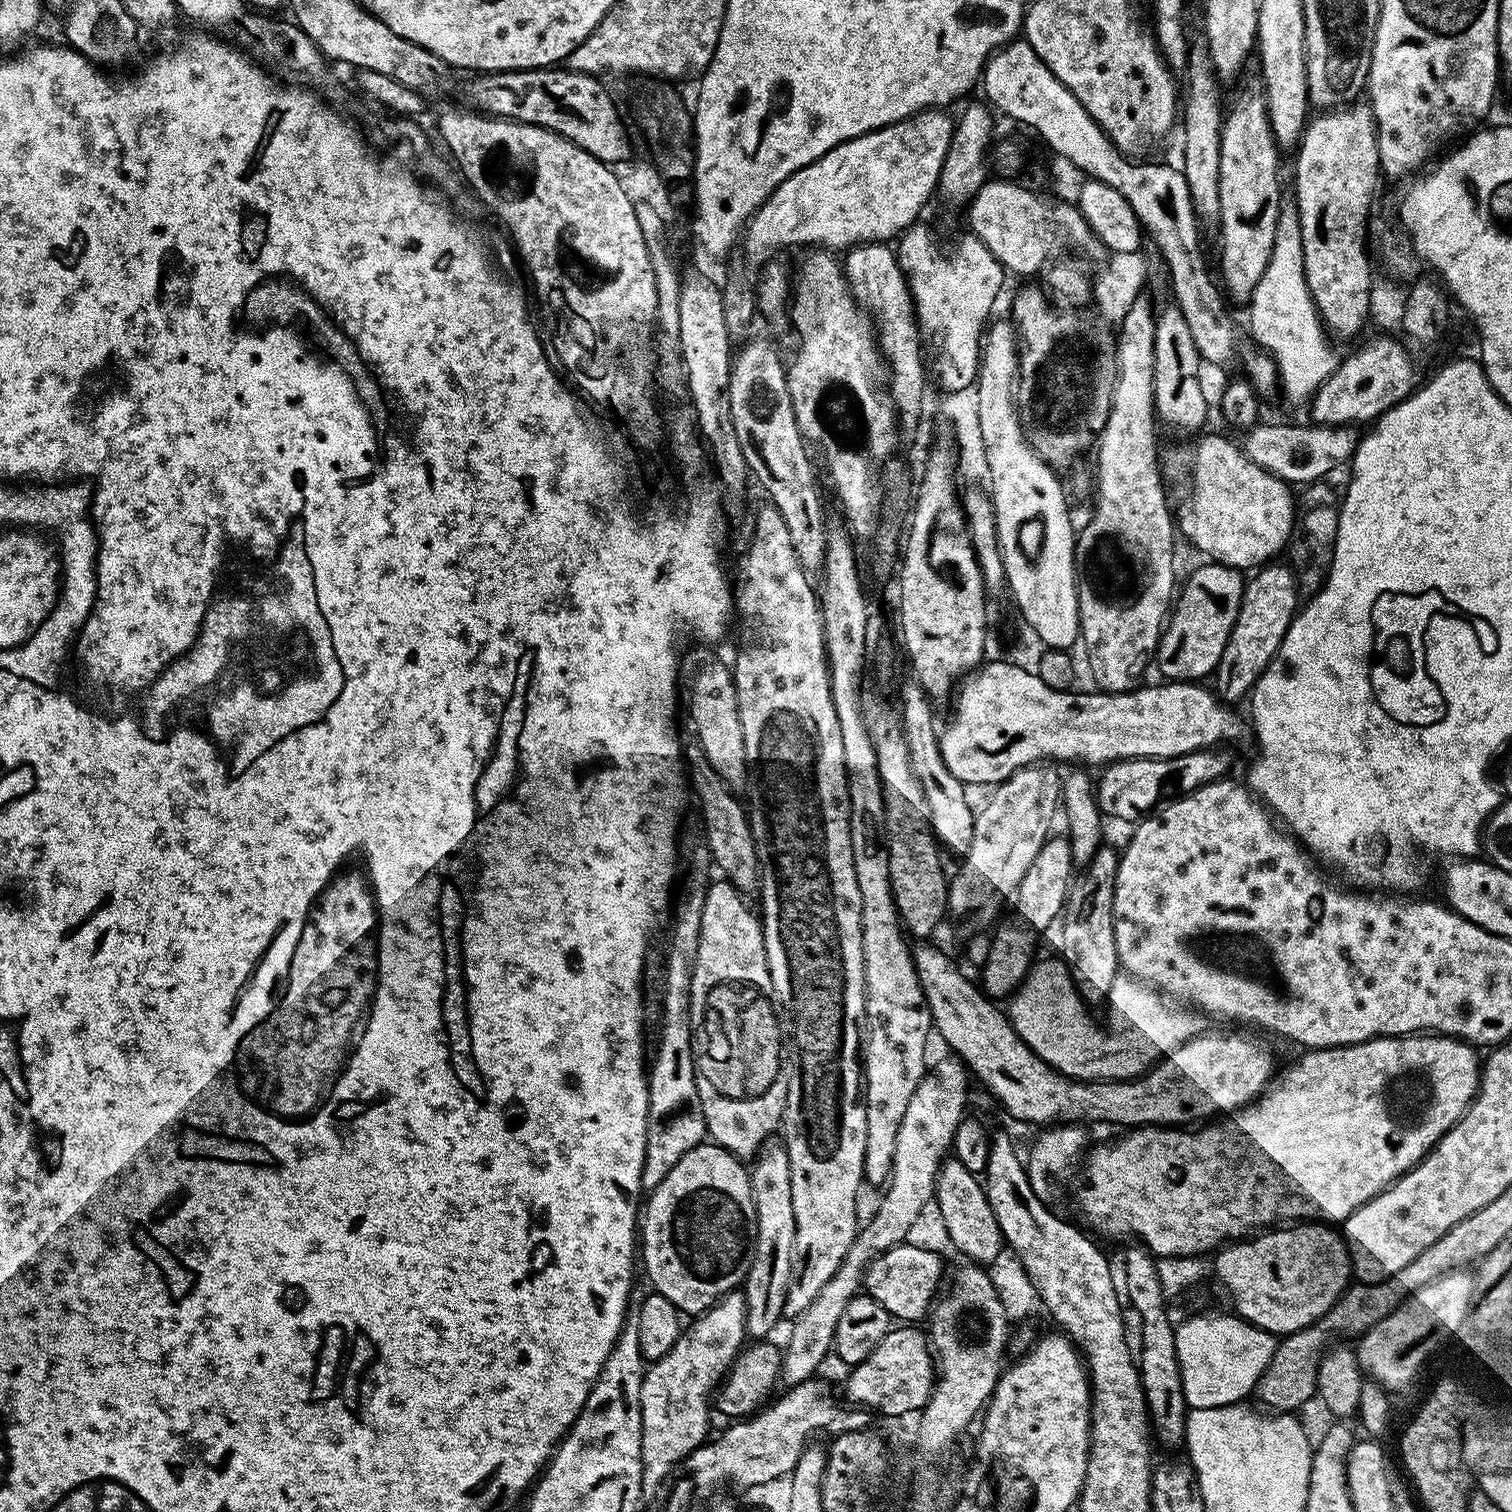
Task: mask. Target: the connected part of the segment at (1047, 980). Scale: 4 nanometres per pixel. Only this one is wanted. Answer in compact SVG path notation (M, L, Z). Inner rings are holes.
M1063 959L1044 960L1035 965L1022 985L1006 1004L1008 1021L1014 1030L1051 1068L1073 1078L1088 1078L1099 1066L1100 1052L1092 1048L1096 1036L1092 1033L1092 1020L1084 1013L1086 1004L1078 995L1078 989Z

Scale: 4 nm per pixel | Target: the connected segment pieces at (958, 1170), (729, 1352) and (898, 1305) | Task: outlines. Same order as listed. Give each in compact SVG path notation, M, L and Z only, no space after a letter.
M954 1158L945 1159L940 1165L940 1172L936 1175L936 1195L934 1197L934 1208L940 1211L940 1220L944 1223L944 1228L948 1231L948 1240L964 1255L969 1261L975 1262L980 1266L988 1266L991 1260L996 1260L1000 1256L1000 1251L1005 1251L1006 1245L1004 1235L998 1226L998 1218L994 1210L990 1210L988 1194L983 1183L978 1181L977 1173L966 1170L962 1162Z
M733 1290L728 1292L722 1297L722 1299L717 1300L708 1311L699 1313L699 1315L693 1320L696 1321L694 1321L689 1328L687 1325L687 1327L681 1331L678 1342L674 1342L670 1354L666 1354L662 1359L649 1363L644 1374L644 1381L642 1382L642 1398L640 1399L642 1402L642 1462L644 1463L644 1491L648 1494L651 1494L660 1483L663 1485L665 1481L673 1475L675 1465L683 1462L693 1450L699 1448L701 1444L709 1439L708 1408L710 1412L710 1401L713 1399L714 1389L725 1379L726 1373L731 1369L733 1360L740 1355L742 1349L745 1347L746 1337L748 1336L748 1327L746 1326L746 1302L744 1301L743 1291Z
M912 1243L895 1244L874 1258L864 1271L863 1291L875 1298L888 1311L889 1317L896 1319L897 1316L900 1322L920 1322L916 1320L923 1321L929 1315L941 1287L940 1275L944 1272L944 1264L938 1253Z

